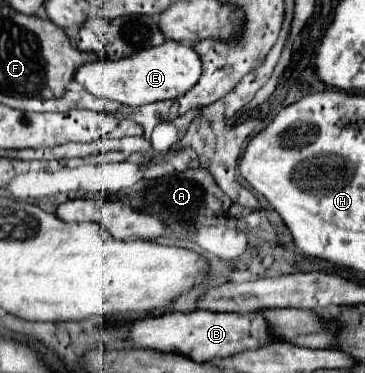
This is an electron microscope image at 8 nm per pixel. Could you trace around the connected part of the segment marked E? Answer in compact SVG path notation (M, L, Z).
M164 41L158 47L148 47L116 61L106 59L106 61L84 63L76 69L74 81L78 81L84 89L88 89L96 97L138 107L138 105L176 99L184 95L188 89L196 85L200 71L202 71L200 57L190 45L184 45L178 41Z

